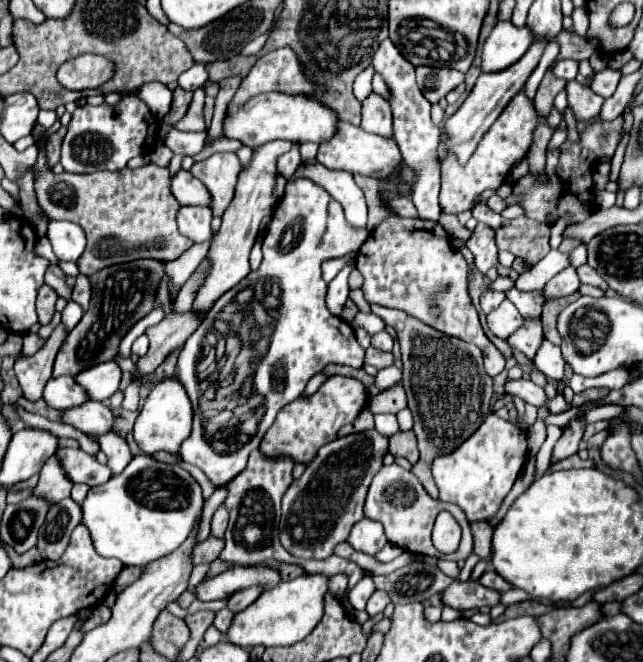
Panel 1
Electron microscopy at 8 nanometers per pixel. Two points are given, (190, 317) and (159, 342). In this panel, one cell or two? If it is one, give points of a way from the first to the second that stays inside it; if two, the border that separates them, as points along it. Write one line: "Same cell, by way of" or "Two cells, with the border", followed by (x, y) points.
Same cell, by way of (161, 337)

